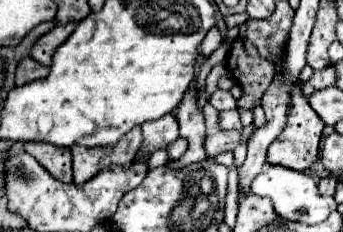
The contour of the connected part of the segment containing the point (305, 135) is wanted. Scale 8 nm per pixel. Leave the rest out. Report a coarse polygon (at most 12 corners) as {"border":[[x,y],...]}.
{"border":[[297,85],[267,163],[305,171],[325,123]]}

